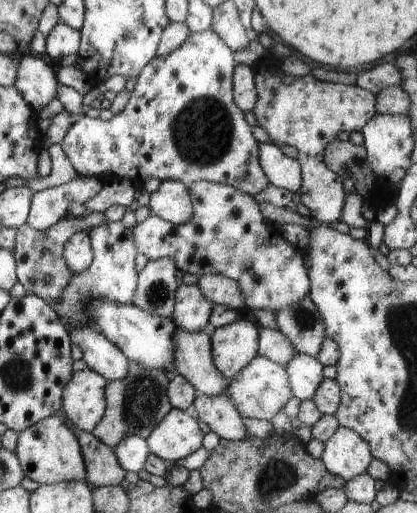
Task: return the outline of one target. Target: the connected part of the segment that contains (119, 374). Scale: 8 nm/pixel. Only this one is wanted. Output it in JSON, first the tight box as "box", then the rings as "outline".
{"box":[65,324,129,381],"outline":[[[91,324],[85,327],[65,325],[65,329],[71,337],[71,343],[83,351],[81,359],[91,371],[99,373],[107,381],[123,379],[127,375],[129,369],[127,357]]]}

